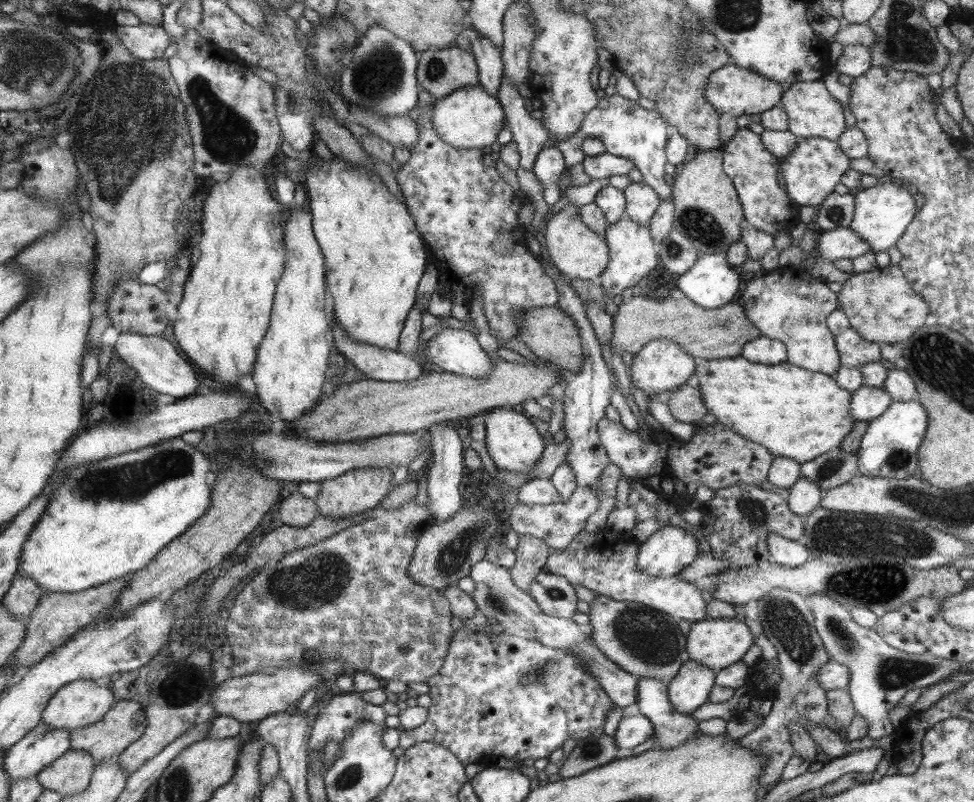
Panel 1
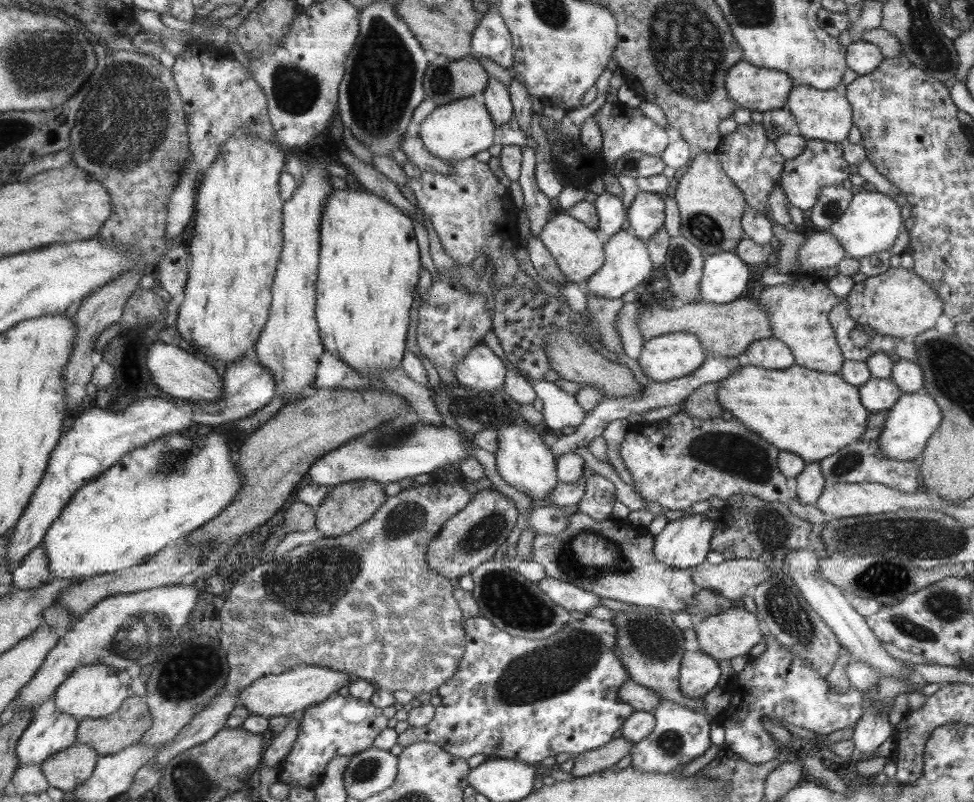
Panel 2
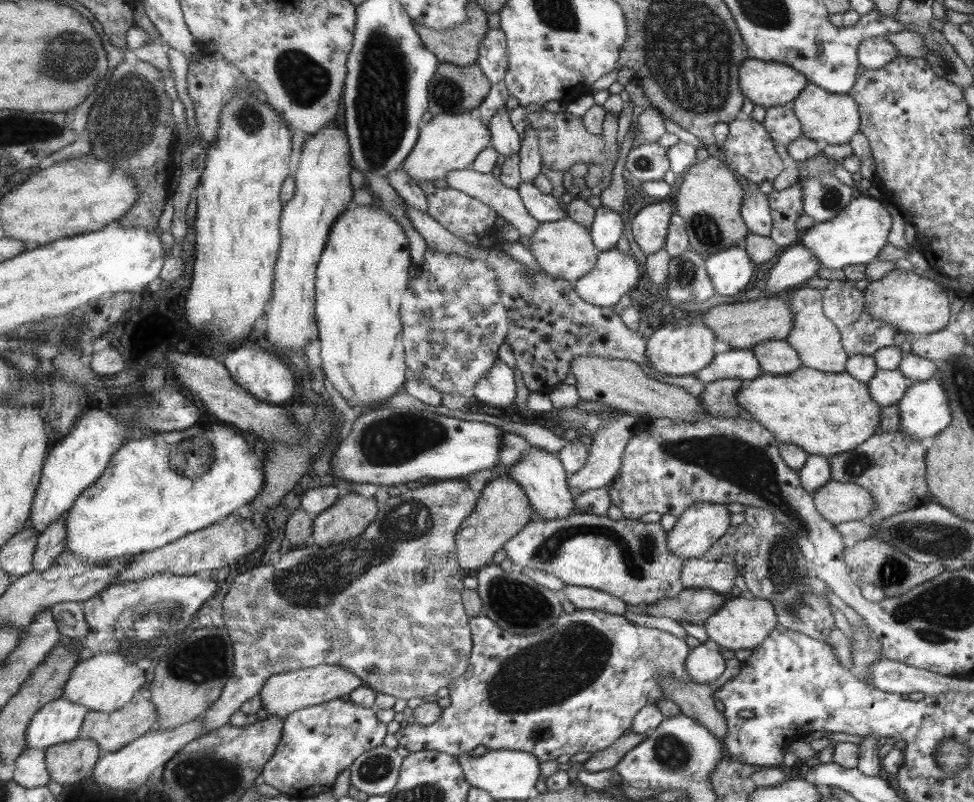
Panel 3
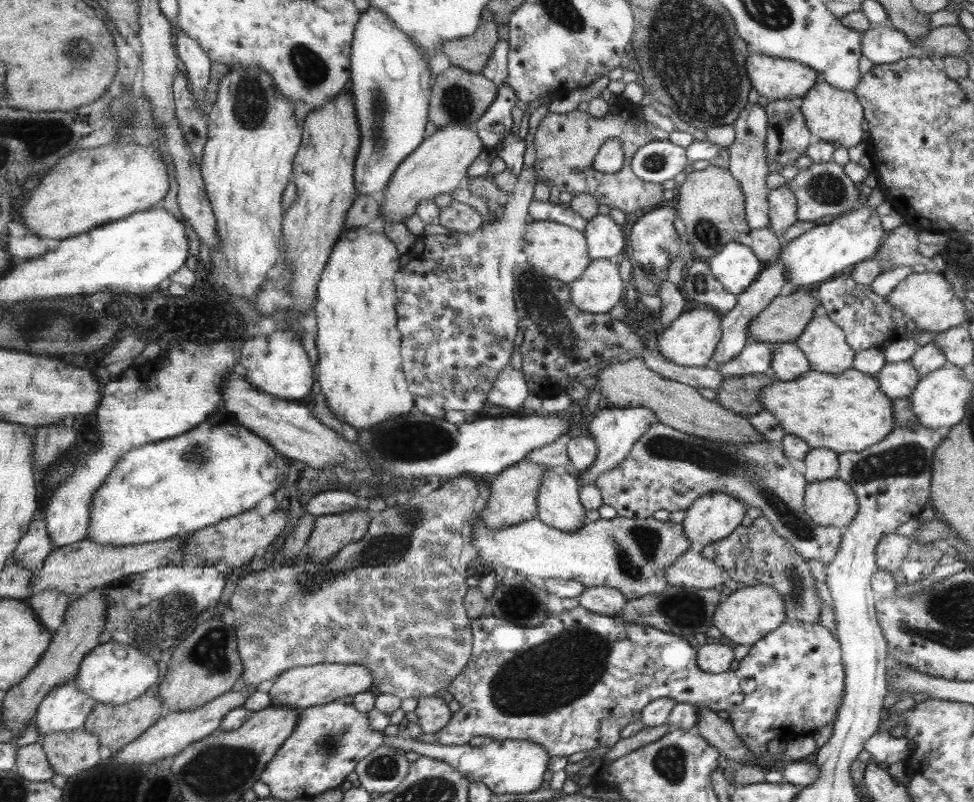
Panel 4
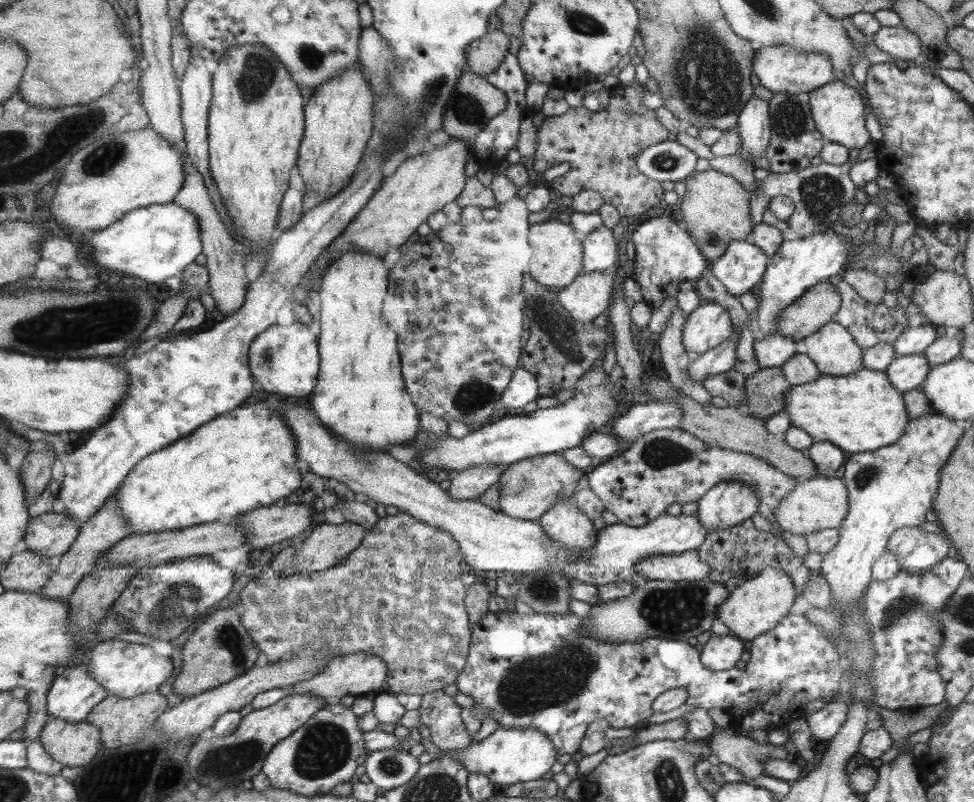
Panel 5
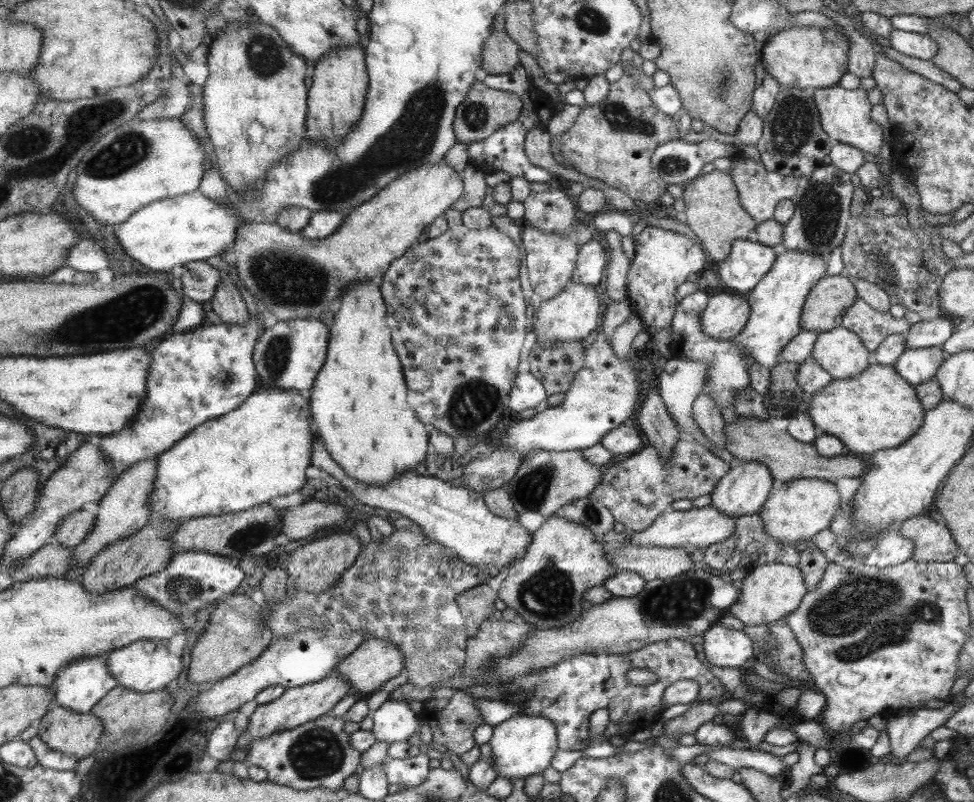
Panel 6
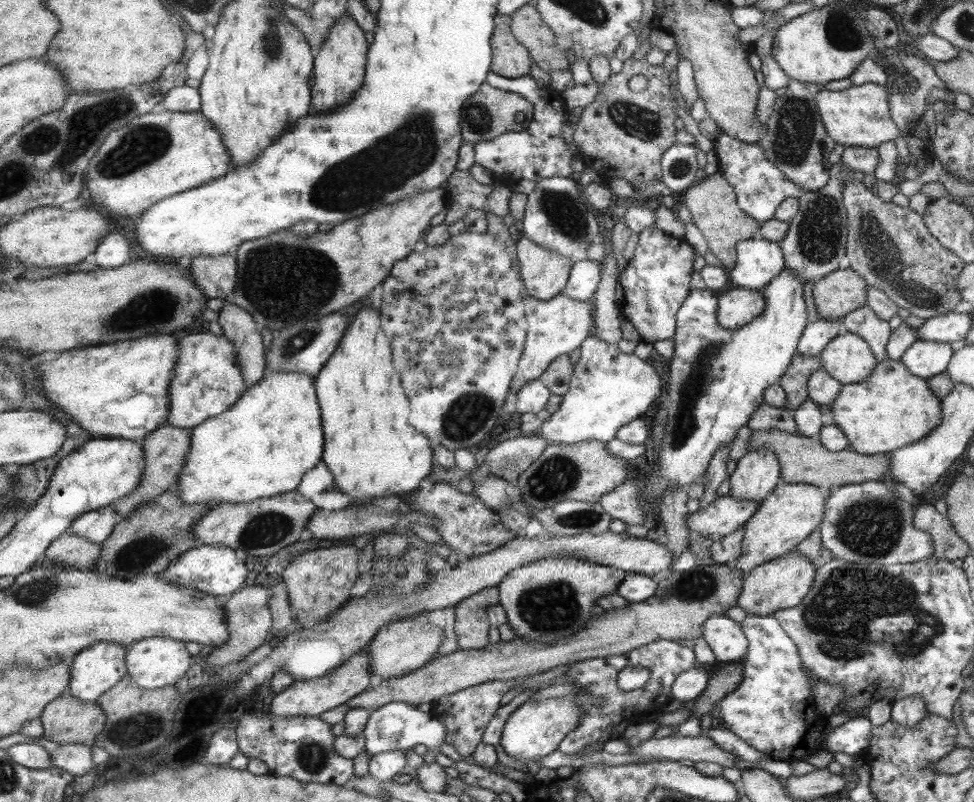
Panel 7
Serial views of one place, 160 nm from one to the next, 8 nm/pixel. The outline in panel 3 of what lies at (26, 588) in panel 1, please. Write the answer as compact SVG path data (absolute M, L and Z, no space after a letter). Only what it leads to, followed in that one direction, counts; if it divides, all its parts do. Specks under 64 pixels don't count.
M66 517L54 522L39 537L35 547L34 567L35 570L50 570L55 561L65 553L68 546L68 523Z

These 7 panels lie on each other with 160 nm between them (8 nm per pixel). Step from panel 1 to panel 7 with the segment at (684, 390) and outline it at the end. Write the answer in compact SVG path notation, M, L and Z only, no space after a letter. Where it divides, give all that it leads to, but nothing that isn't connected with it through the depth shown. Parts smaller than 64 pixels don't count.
M799 355L792 358L788 369L779 378L778 386L785 393L784 408L794 411L803 402L808 401L808 378L822 368L818 357Z

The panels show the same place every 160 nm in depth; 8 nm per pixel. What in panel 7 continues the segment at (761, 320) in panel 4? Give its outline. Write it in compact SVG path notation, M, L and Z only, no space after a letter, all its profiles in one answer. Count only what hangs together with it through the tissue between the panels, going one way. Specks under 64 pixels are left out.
M849 267L827 273L811 289L818 319L837 321L867 301L867 283Z

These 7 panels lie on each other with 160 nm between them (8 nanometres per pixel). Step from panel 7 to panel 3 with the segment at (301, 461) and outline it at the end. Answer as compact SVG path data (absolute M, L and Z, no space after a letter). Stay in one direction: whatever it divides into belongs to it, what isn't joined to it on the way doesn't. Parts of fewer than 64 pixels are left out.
M205 424L205 426L193 426L193 428L184 428L178 431L139 435L130 441L128 440L120 448L120 451L113 457L108 470L105 470L100 480L85 490L83 494L80 494L76 504L68 511L68 514L65 516L68 523L68 546L66 552L76 554L83 562L88 562L88 564L103 566L116 561L118 558L135 557L136 554L160 549L170 542L179 540L180 537L184 537L186 534L196 533L206 526L219 522L224 517L227 517L229 513L236 512L237 508L248 504L263 488L264 475L263 459L259 460L259 456L251 448L247 448L245 440L239 434L235 434L233 430L225 428L225 426Z

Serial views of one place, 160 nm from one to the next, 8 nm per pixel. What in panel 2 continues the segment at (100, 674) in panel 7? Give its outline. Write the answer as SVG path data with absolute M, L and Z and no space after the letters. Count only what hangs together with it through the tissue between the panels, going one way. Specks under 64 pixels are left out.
M46 702L34 715L17 745L20 766L42 764L55 753L77 744L80 722L72 714L63 714L56 703Z

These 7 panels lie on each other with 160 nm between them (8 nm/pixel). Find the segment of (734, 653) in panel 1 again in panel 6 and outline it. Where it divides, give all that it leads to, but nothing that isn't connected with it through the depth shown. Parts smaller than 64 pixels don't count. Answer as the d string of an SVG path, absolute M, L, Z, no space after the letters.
M765 563L757 566L750 570L738 585L740 597L726 613L740 620L744 627L779 621L797 609L808 591L799 567L785 563Z

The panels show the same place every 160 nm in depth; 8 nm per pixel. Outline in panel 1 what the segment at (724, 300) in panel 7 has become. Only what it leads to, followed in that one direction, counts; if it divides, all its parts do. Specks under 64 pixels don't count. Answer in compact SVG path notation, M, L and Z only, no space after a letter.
M663 338L648 341L644 349L641 349L632 361L633 364L629 368L631 371L630 385L643 391L645 395L667 393L678 389L691 382L696 370L694 358L689 356L680 344Z

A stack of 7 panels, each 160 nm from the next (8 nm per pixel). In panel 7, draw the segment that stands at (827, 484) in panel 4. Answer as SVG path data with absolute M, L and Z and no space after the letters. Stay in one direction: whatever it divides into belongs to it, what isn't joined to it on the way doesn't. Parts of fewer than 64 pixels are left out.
M777 484L759 504L755 513L743 525L743 540L740 556L731 560L731 566L748 573L765 561L795 550L823 520L824 509L827 507L827 492L820 487L808 484Z

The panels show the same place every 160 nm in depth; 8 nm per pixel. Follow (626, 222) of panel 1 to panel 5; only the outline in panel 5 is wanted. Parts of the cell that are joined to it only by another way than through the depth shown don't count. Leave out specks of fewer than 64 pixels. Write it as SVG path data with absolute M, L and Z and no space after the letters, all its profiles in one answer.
M607 270L595 272L582 271L571 284L556 291L556 299L560 302L563 311L567 311L571 315L573 322L592 322L595 316L605 312L611 304L611 290L613 290L613 276L611 276L611 272Z

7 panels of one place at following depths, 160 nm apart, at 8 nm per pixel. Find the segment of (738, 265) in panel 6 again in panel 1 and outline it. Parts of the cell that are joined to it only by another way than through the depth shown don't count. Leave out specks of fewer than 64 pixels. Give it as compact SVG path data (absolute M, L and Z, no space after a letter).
M704 254L679 276L675 276L676 289L697 306L718 309L731 303L739 288L739 276L729 270L722 254Z

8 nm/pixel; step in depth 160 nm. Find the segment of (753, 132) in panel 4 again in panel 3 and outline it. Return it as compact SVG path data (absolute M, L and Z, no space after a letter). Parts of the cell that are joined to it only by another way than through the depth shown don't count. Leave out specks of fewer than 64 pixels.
M757 184L746 186L744 205L741 214L744 215L745 226L751 234L768 237L773 225L768 207L768 197L761 193Z

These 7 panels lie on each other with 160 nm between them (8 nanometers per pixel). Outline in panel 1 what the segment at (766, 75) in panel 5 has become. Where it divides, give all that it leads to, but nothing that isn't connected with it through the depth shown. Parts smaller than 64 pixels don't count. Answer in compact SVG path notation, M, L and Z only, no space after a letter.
M729 62L710 74L703 93L707 102L719 111L719 115L727 113L733 117L745 116L749 118L751 114L769 112L773 106L779 104L783 92L783 87L779 82L773 82L772 79L765 78L764 75L755 74L751 70Z

